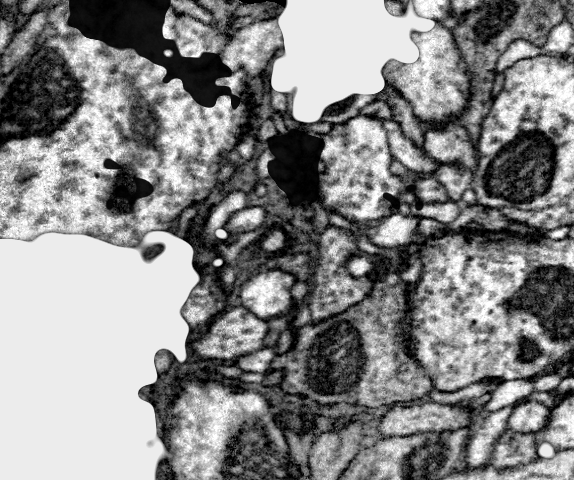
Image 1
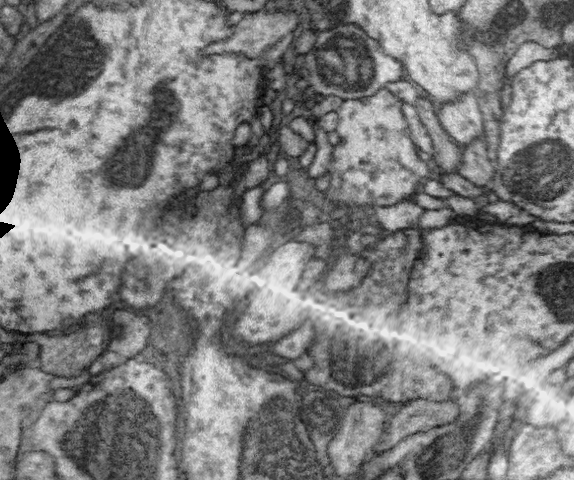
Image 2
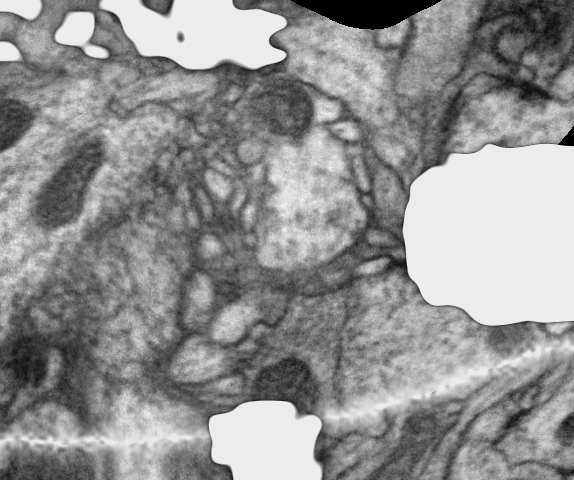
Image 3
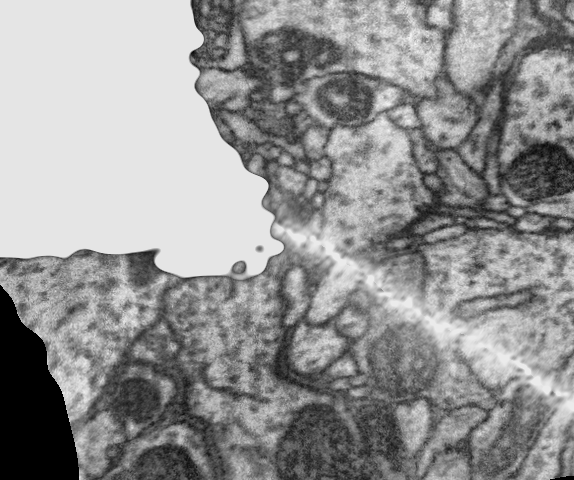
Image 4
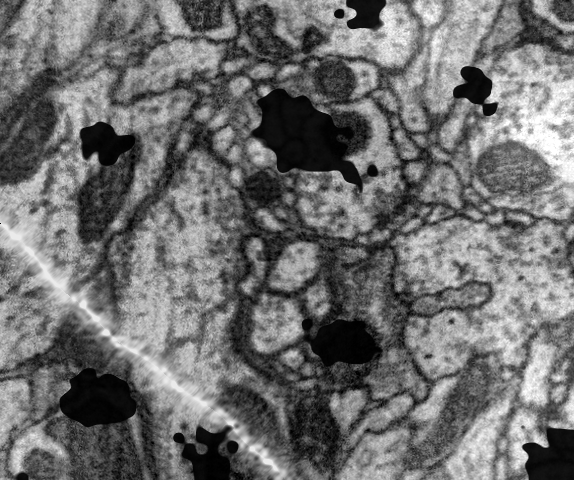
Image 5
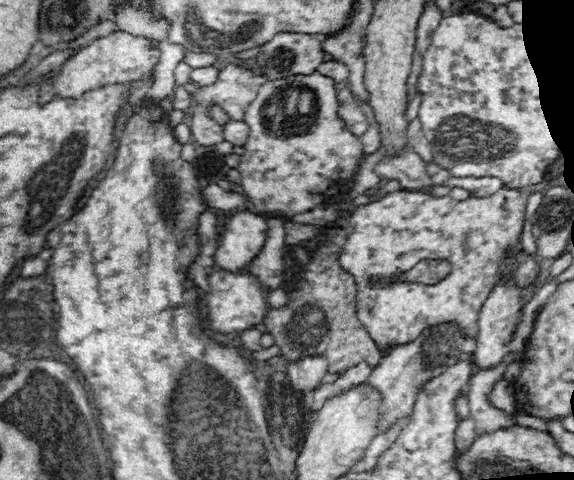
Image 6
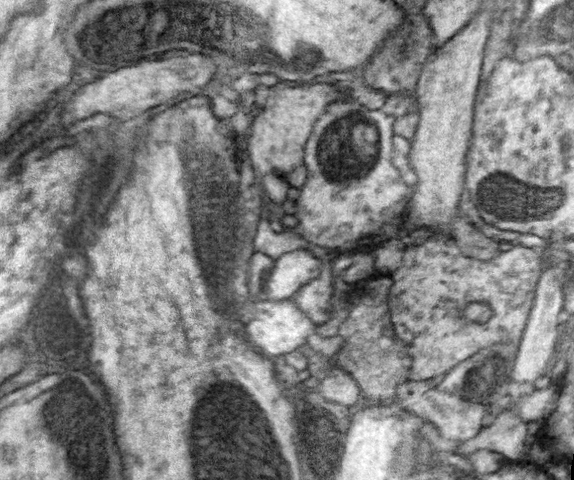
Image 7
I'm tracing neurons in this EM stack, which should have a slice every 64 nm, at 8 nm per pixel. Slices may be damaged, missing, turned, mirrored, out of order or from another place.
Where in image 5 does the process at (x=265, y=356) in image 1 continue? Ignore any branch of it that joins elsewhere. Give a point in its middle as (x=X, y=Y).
(x=293, y=358)

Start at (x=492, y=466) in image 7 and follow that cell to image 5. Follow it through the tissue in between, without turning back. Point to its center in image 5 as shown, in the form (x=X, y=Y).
(x=502, y=461)

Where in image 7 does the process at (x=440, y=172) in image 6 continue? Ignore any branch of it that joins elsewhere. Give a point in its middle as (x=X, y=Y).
(x=494, y=233)

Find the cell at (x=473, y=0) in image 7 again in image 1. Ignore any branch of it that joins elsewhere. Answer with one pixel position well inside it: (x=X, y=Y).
(x=422, y=1)

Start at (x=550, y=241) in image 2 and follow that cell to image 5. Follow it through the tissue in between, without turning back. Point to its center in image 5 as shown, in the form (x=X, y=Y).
(x=528, y=270)

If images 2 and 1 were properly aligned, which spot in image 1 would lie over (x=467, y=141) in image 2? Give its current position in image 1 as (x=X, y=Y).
(x=448, y=147)

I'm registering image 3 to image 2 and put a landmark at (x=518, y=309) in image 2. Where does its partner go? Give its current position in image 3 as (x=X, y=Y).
(x=459, y=355)

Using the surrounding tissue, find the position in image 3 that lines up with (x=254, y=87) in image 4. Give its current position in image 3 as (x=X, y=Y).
(x=201, y=90)

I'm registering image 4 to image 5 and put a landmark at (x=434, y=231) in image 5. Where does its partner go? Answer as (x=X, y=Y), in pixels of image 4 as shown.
(x=469, y=239)

